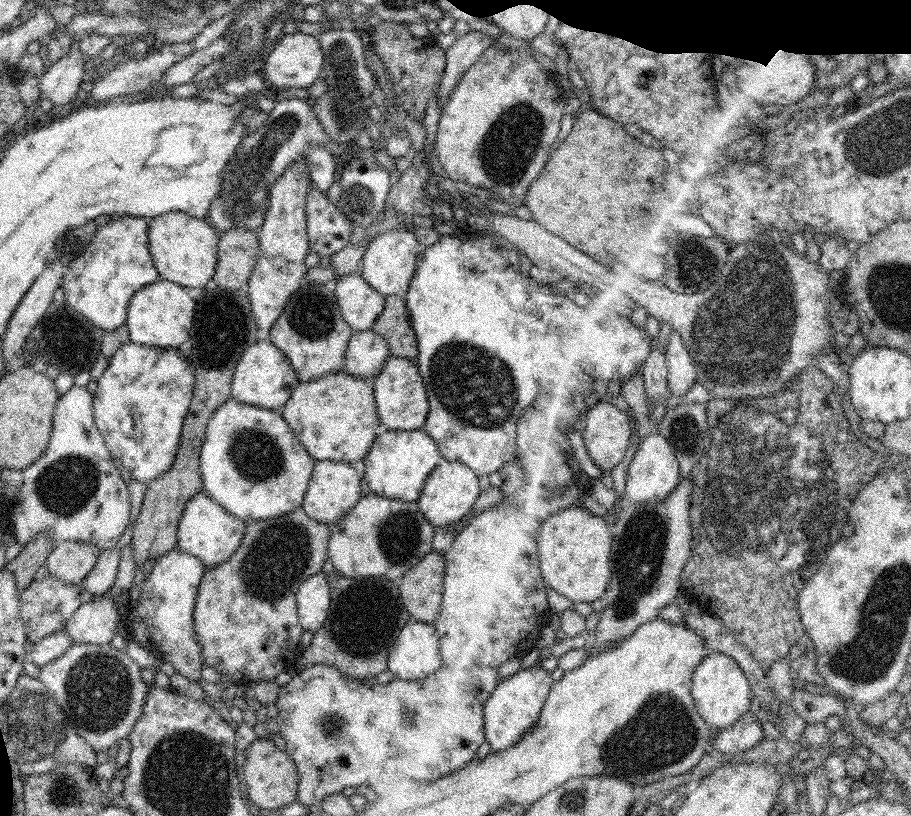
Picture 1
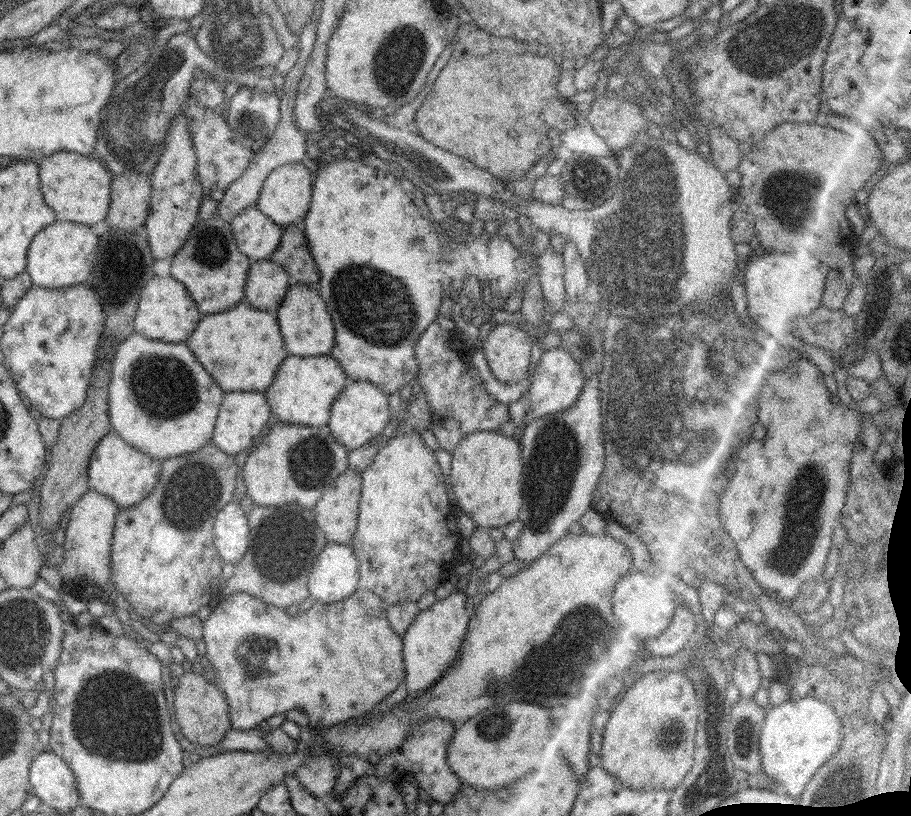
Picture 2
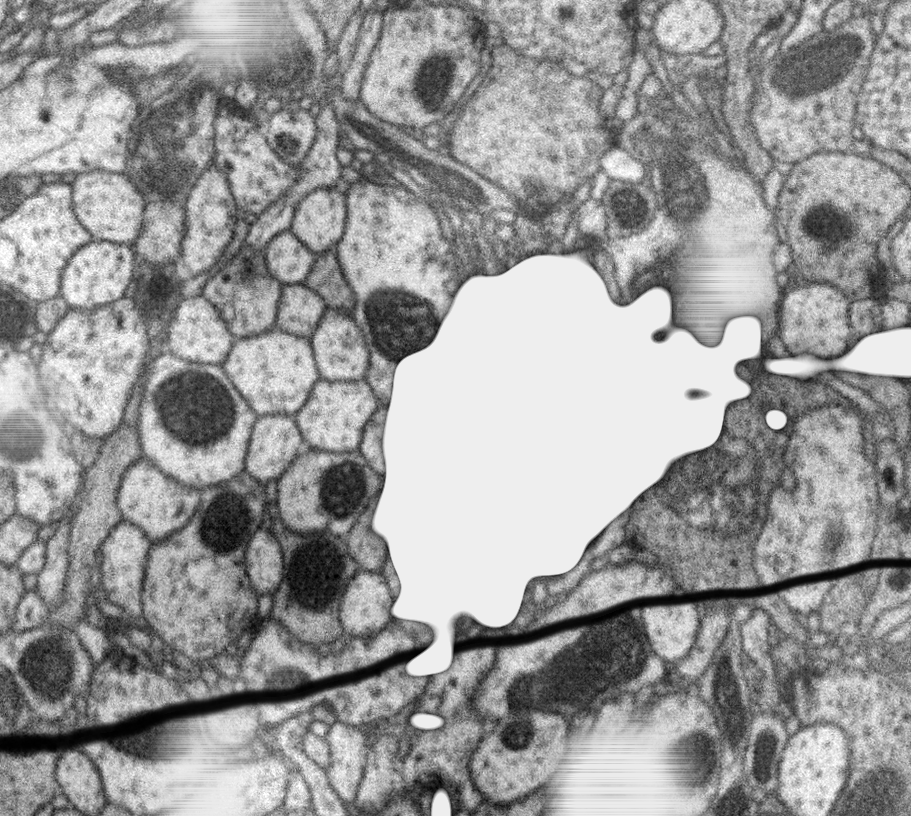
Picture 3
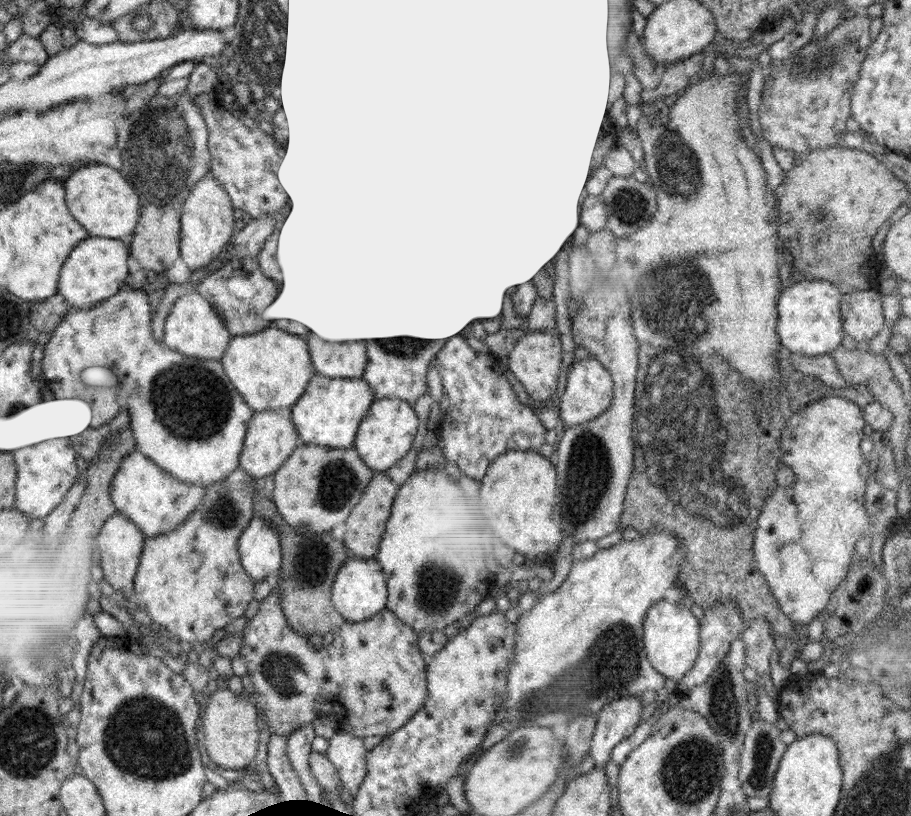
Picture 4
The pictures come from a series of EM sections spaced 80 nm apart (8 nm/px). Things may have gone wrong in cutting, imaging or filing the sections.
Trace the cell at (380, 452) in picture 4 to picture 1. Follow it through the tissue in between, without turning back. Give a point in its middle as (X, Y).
(450, 493)

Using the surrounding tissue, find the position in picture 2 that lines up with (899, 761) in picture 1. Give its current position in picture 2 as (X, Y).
(828, 655)

